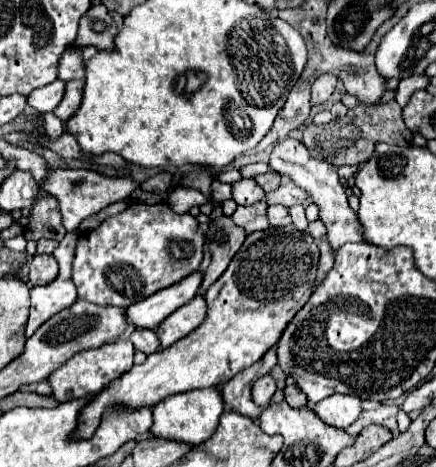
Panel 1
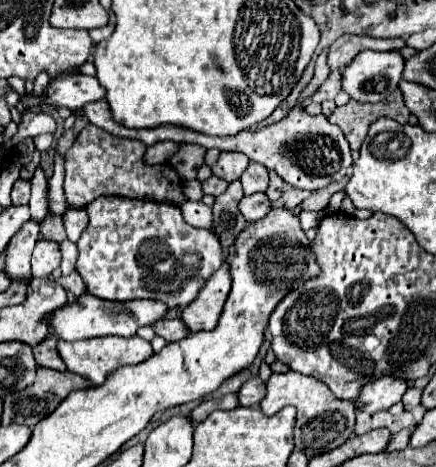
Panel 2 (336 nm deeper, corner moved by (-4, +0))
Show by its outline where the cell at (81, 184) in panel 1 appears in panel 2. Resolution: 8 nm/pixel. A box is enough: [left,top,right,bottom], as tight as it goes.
[145,142,179,164]

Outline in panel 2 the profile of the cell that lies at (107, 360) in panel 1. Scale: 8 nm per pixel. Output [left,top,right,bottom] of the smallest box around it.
[59,334,153,386]

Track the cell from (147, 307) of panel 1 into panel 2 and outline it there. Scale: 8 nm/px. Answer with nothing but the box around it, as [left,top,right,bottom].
[45,294,169,340]

